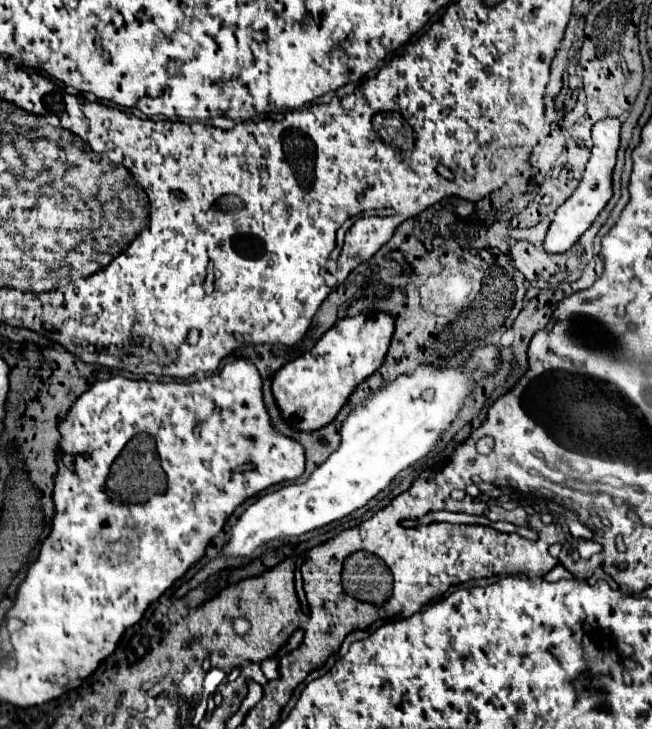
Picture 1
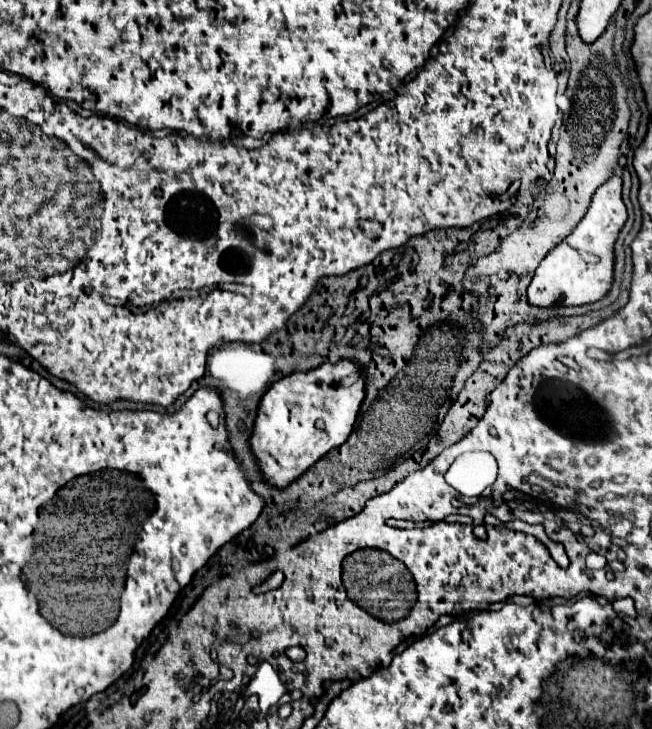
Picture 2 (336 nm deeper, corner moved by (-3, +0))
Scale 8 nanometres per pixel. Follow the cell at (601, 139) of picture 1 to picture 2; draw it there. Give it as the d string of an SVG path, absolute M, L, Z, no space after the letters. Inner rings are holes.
M616 173L594 193L588 213L572 235L544 257L528 285L528 303L536 307L574 307L604 299L614 281L614 243L624 223L626 205L622 201L622 177Z

